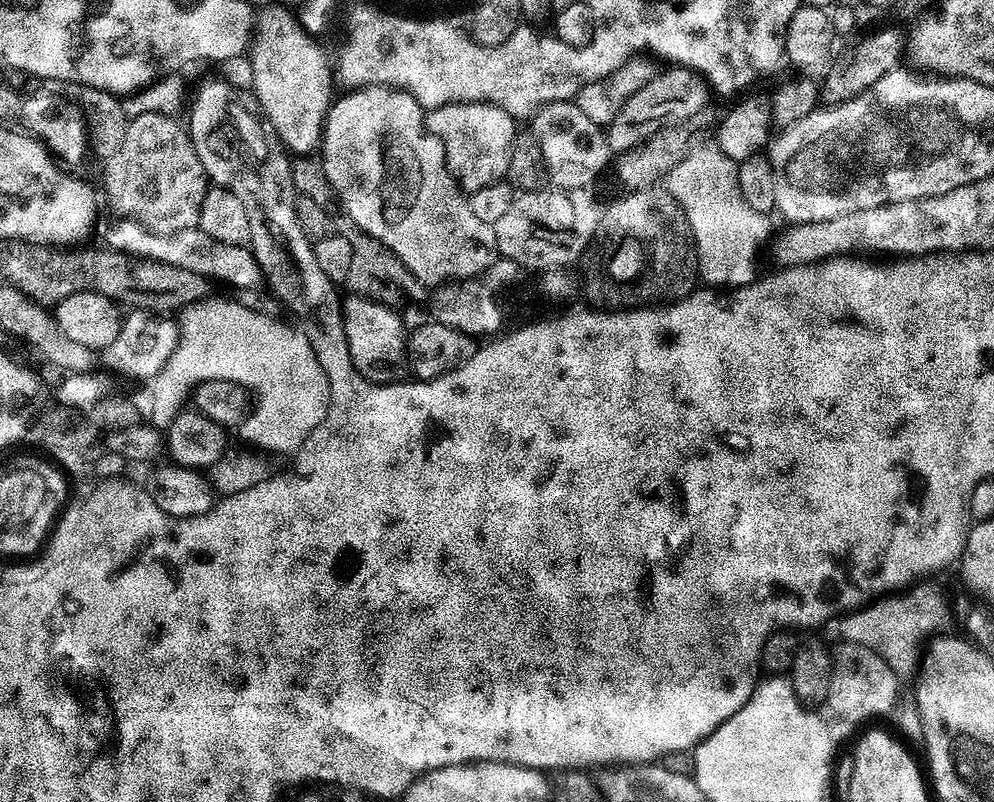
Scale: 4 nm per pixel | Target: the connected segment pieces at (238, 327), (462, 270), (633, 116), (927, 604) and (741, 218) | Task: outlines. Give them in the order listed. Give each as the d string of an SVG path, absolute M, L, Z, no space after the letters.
M209 296L181 309L177 325L178 340L170 358L158 374L143 383L144 388L131 393L132 405L141 421L151 424L154 428L160 424L169 428L177 414L187 405L186 400L191 399L192 393L201 384L230 381L251 390L255 395L257 392L264 399L264 404L258 405L257 408L255 405L248 419L240 425L238 435L249 440L253 449L263 450L268 454L295 453L297 448L304 445L308 435L326 418L330 386L322 366L318 366L318 358L314 358L314 350L310 350L310 342L304 337L303 331L299 327L291 328L269 314L265 311L247 310L231 298L215 296Z
M379 86L375 88L361 88L359 90L349 91L348 96L344 96L335 101L329 107L328 110L328 119L324 121L324 134L322 137L322 153L324 152L324 156L322 155L322 163L324 165L324 173L326 174L326 178L330 182L330 186L332 187L335 199L338 201L338 204L341 204L342 207L348 211L348 216L353 225L357 228L361 228L364 232L370 234L375 240L378 240L385 244L387 248L390 249L394 254L398 254L398 258L402 258L402 262L406 262L406 266L410 270L410 274L414 274L414 278L417 280L421 286L428 286L428 284L432 284L431 286L439 286L445 282L459 282L461 280L466 280L469 278L480 278L485 275L492 267L495 266L497 260L501 259L500 251L498 250L498 238L496 237L495 227L491 224L487 224L486 222L482 222L482 218L477 218L474 214L474 210L470 210L470 202L468 201L468 196L465 195L463 191L455 190L456 192L451 192L450 189L444 188L444 184L451 185L453 183L452 173L448 170L448 163L444 160L444 151L442 150L442 146L440 145L440 140L437 136L432 135L431 132L428 131L424 126L424 118L426 115L425 109L420 107L419 102L416 101L413 96L409 95L408 92L405 92L399 88L381 88Z
M668 66L665 72L660 72L657 76L652 76L640 89L629 95L628 101L621 104L616 115L613 116L611 124L607 125L606 135L608 138L608 148L613 154L626 152L631 148L643 143L651 138L654 133L651 124L655 120L688 120L691 116L696 116L708 104L708 92L710 93L710 84L704 76L691 68L682 68L679 66Z
M930 586L911 589L908 593L892 594L872 602L872 606L853 613L847 613L840 621L841 639L845 643L860 645L873 650L894 671L896 679L901 682L913 681L920 670L920 663L925 644L936 635L943 633L950 622L950 606L944 593Z
M693 147L680 164L670 169L666 177L666 190L676 199L678 206L690 222L696 243L698 276L708 286L739 286L757 279L756 250L773 235L772 216L754 210L742 198L736 173L737 161L726 158L719 148Z

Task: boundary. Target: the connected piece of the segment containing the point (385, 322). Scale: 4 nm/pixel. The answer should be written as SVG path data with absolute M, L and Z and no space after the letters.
M359 294L345 299L343 337L348 343L350 358L354 366L372 384L394 384L405 379L404 371L410 368L406 328L400 321L400 312L384 304L375 304Z

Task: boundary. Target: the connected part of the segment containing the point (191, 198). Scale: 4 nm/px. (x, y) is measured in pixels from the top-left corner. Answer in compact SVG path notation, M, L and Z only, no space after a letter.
M142 114L129 119L126 142L104 165L104 192L116 216L140 225L155 236L173 236L197 227L202 198L210 181L192 145L188 129L179 119Z

